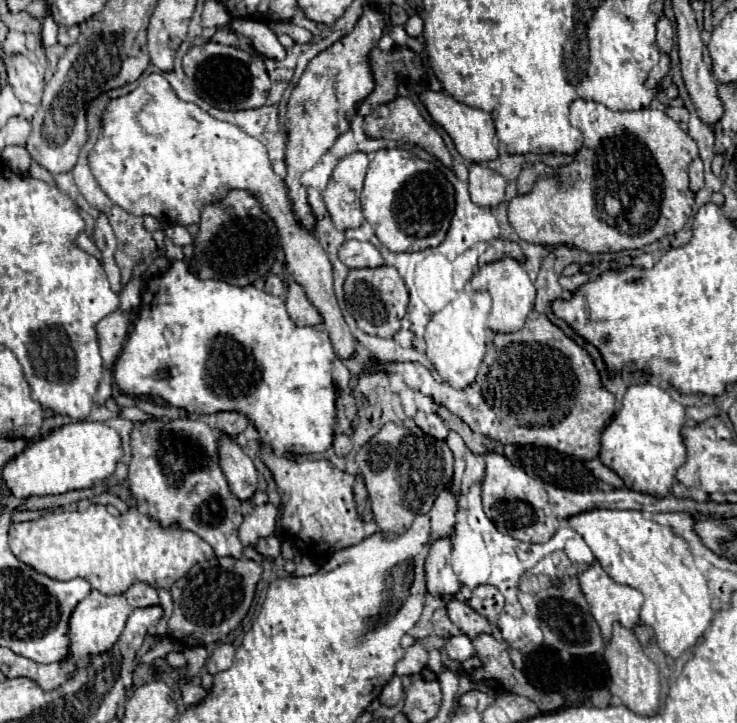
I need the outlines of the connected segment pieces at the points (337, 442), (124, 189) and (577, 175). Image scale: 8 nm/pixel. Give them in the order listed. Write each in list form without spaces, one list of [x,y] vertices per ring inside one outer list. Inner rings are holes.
[[[336,436],[334,438],[334,452],[336,452],[336,456],[346,456],[350,450],[352,450],[352,440],[348,438],[348,436]]]
[[[154,72],[142,78],[136,90],[106,104],[98,142],[88,154],[88,166],[100,188],[122,210],[180,226],[198,224],[200,210],[220,202],[234,188],[256,194],[278,226],[286,270],[322,314],[336,356],[350,358],[354,354],[354,336],[344,322],[332,288],[332,264],[316,236],[296,222],[286,184],[272,170],[266,146],[260,140],[228,122],[212,118],[194,102],[180,100],[168,80]]]
[[[576,100],[570,106],[570,124],[576,126],[578,130],[582,130],[582,134],[584,134],[584,146],[576,152],[574,162],[554,168],[552,174],[540,176],[534,182],[532,192],[516,196],[508,206],[508,220],[522,240],[532,242],[532,244],[540,244],[544,248],[558,248],[558,246],[570,244],[570,246],[574,246],[578,250],[584,250],[584,252],[590,252],[590,254],[602,254],[602,252],[620,252],[620,250],[626,250],[626,248],[640,250],[640,248],[664,238],[666,234],[672,236],[672,234],[676,234],[684,228],[686,220],[690,218],[690,214],[694,210],[692,190],[690,190],[690,184],[688,184],[688,166],[698,156],[698,148],[696,148],[696,142],[670,116],[666,116],[662,110],[650,110],[650,108],[642,108],[642,110],[636,110],[636,112],[614,112],[614,110],[610,110],[610,108],[606,108],[604,104],[598,104],[598,102]]]

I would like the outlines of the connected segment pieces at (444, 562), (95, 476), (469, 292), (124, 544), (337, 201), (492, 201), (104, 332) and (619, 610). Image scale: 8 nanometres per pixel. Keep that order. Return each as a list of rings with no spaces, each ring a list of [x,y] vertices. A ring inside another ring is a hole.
[[[448,536],[438,538],[430,546],[426,558],[426,582],[428,582],[428,592],[434,596],[438,594],[454,596],[460,590],[460,582],[450,566],[450,554],[452,554],[452,544]]]
[[[70,422],[50,432],[46,438],[30,444],[20,456],[12,458],[4,466],[2,478],[18,498],[64,494],[68,490],[90,488],[94,482],[112,476],[122,454],[120,436],[106,422]]]
[[[464,288],[464,290],[460,290],[460,294],[458,294],[458,298],[454,298],[450,304],[446,304],[440,312],[436,312],[436,314],[432,314],[432,318],[430,318],[430,322],[428,322],[428,326],[426,326],[426,336],[424,336],[424,340],[426,340],[426,356],[428,356],[428,360],[434,364],[434,368],[438,370],[438,374],[442,376],[442,380],[444,382],[448,382],[452,388],[466,388],[468,384],[472,384],[472,380],[476,378],[476,372],[478,372],[478,366],[480,366],[480,362],[482,362],[482,358],[484,358],[484,352],[486,352],[486,344],[491,342],[494,336],[497,333],[510,333],[510,332],[494,332],[494,330],[490,330],[488,326],[486,326],[486,318],[488,318],[488,314],[492,312],[492,296],[486,292],[486,290],[472,290],[472,288]]]
[[[92,504],[84,514],[78,510],[60,510],[48,512],[32,522],[10,524],[8,544],[12,554],[36,572],[52,576],[54,580],[82,576],[102,594],[122,594],[138,580],[154,588],[170,588],[178,578],[186,576],[194,564],[214,556],[212,548],[194,532],[176,526],[164,530],[136,508],[112,516],[102,504]]]
[[[352,152],[338,160],[334,174],[324,190],[324,202],[332,222],[340,230],[356,228],[364,222],[360,192],[370,160],[366,152]]]
[[[472,164],[470,166],[470,196],[472,202],[476,202],[482,208],[494,208],[500,202],[504,202],[504,190],[506,190],[506,178],[492,168]]]
[[[116,310],[112,314],[108,314],[104,320],[100,320],[100,324],[96,326],[96,332],[100,336],[100,354],[104,358],[104,368],[112,370],[116,358],[120,356],[126,336],[128,336],[128,318],[130,312],[126,310]]]
[[[592,562],[582,574],[580,574],[580,588],[590,604],[590,610],[592,610],[592,616],[594,620],[598,622],[600,630],[602,630],[602,636],[604,640],[608,642],[610,640],[610,634],[612,634],[612,624],[614,622],[620,622],[624,628],[634,628],[636,624],[640,624],[640,606],[642,606],[642,594],[636,590],[636,588],[630,588],[630,586],[622,586],[622,584],[616,584],[608,578],[608,574],[602,570],[602,566],[598,562]]]

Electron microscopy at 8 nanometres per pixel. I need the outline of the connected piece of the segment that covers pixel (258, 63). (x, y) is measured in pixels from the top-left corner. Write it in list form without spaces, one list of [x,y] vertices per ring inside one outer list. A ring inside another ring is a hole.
[[[206,42],[202,46],[194,46],[186,52],[182,60],[184,74],[188,78],[190,88],[210,106],[220,110],[256,110],[266,104],[266,96],[270,92],[270,78],[266,74],[264,60],[256,54],[256,58],[240,48],[222,46],[216,42]]]

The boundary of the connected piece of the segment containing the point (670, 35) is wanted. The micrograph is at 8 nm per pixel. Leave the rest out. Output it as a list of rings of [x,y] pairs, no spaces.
[[[662,16],[658,20],[656,28],[658,28],[658,48],[668,54],[672,50],[672,44],[674,44],[674,26],[666,16]]]

